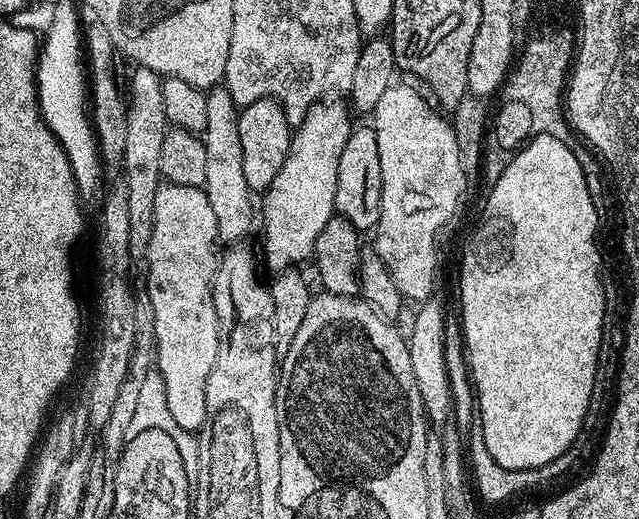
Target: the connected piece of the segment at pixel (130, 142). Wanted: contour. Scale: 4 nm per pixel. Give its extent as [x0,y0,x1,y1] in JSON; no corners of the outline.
[122,66,168,252]

